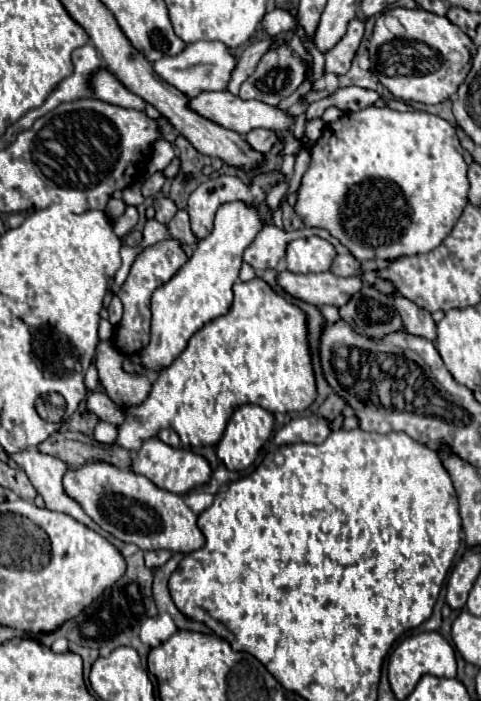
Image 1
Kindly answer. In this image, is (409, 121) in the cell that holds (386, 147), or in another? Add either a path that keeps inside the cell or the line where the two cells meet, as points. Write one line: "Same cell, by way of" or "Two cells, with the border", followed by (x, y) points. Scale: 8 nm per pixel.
Same cell, by way of (386, 144)

